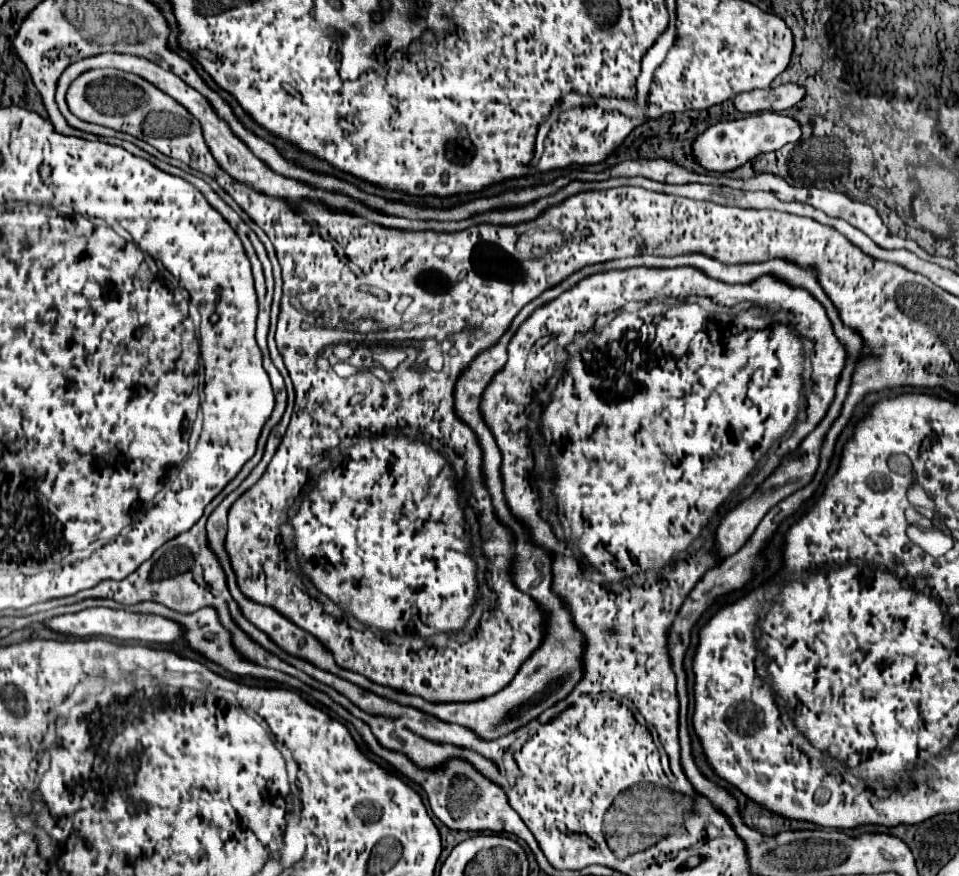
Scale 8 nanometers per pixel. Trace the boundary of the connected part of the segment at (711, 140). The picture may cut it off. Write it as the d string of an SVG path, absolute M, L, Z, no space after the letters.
M761 112L741 120L719 122L715 126L709 126L705 132L693 140L691 156L707 172L725 174L725 172L741 168L745 162L751 162L765 152L773 152L789 142L797 142L799 138L801 138L801 128L793 118L785 114L777 114L777 112Z

